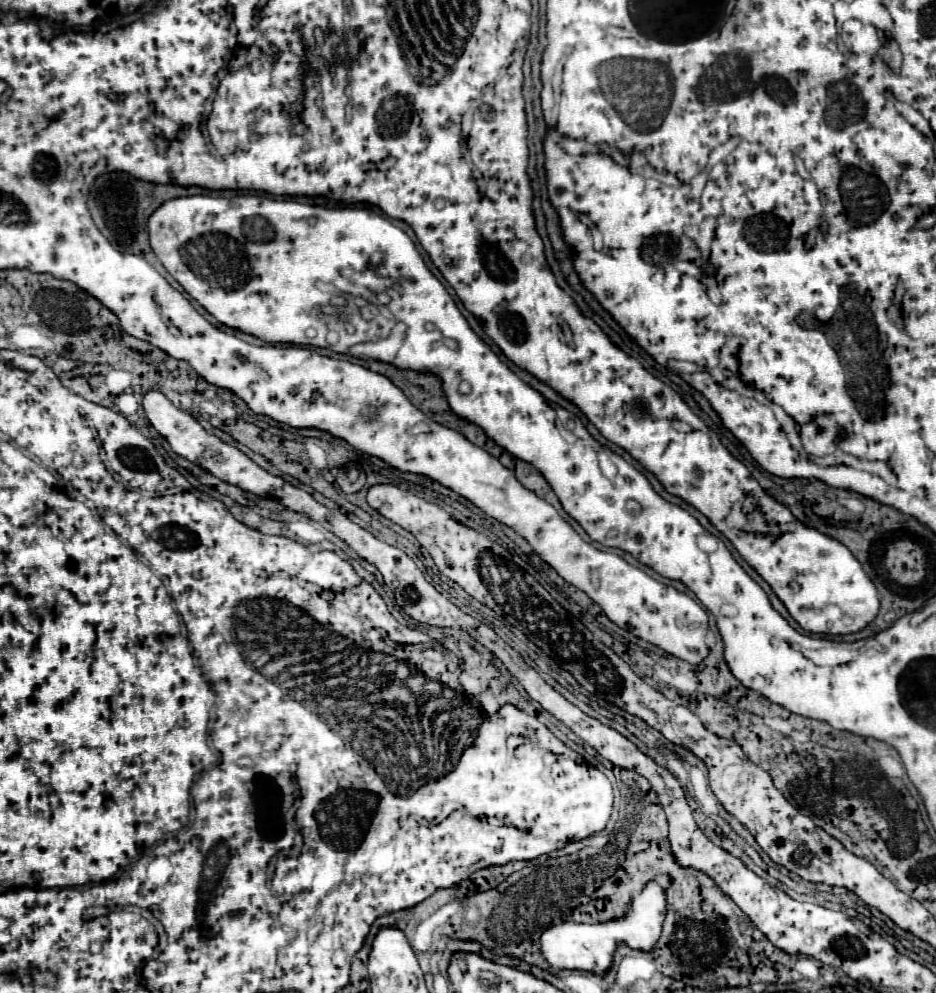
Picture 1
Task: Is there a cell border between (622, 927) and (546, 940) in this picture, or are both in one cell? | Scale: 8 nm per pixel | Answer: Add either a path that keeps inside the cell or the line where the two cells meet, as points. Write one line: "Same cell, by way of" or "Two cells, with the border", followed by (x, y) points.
Same cell, by way of (584, 936)

